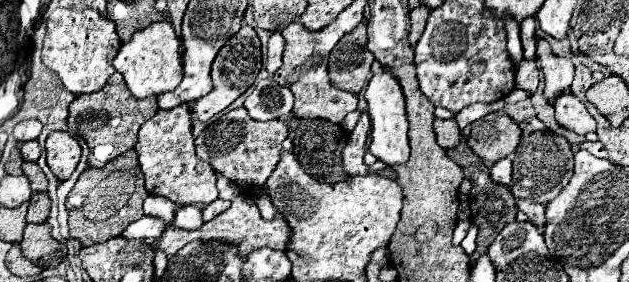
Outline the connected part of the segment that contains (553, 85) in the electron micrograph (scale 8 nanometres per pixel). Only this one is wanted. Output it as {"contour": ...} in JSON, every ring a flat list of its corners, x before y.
{"contour":[[538,40,538,62,546,80,544,98,552,104,560,94,570,90,574,78,574,64,568,58,554,56,546,40]]}

